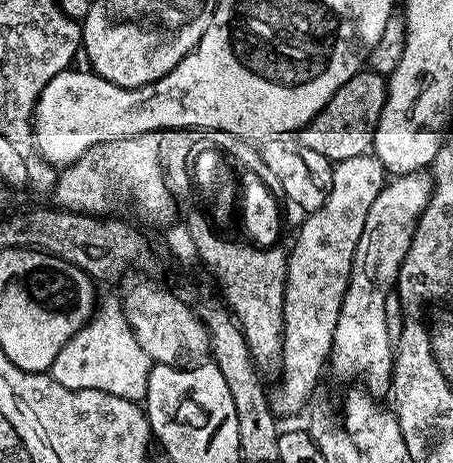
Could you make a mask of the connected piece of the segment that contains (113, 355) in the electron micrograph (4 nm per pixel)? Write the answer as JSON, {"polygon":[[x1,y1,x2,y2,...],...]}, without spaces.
{"polygon":[[119,297,99,299,98,305,84,325,58,352,50,371,52,378,71,390,110,392,119,398,142,400,154,363,142,352,142,344,134,340]]}

